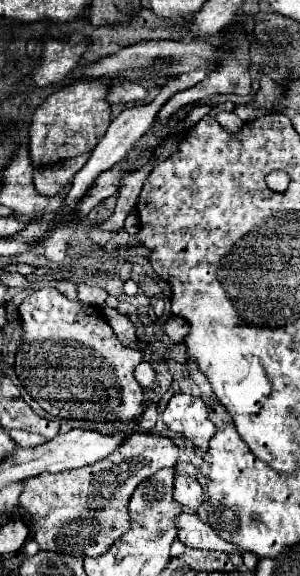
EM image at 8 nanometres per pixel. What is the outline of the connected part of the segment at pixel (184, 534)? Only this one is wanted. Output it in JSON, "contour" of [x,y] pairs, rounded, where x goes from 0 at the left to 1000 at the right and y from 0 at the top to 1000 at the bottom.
{"contour":[[[610,891],[590,901],[597,929],[590,936],[643,953],[697,953],[697,957],[750,957],[750,960],[790,960],[790,950],[777,943],[750,943],[690,908],[677,908],[643,891]]]}

